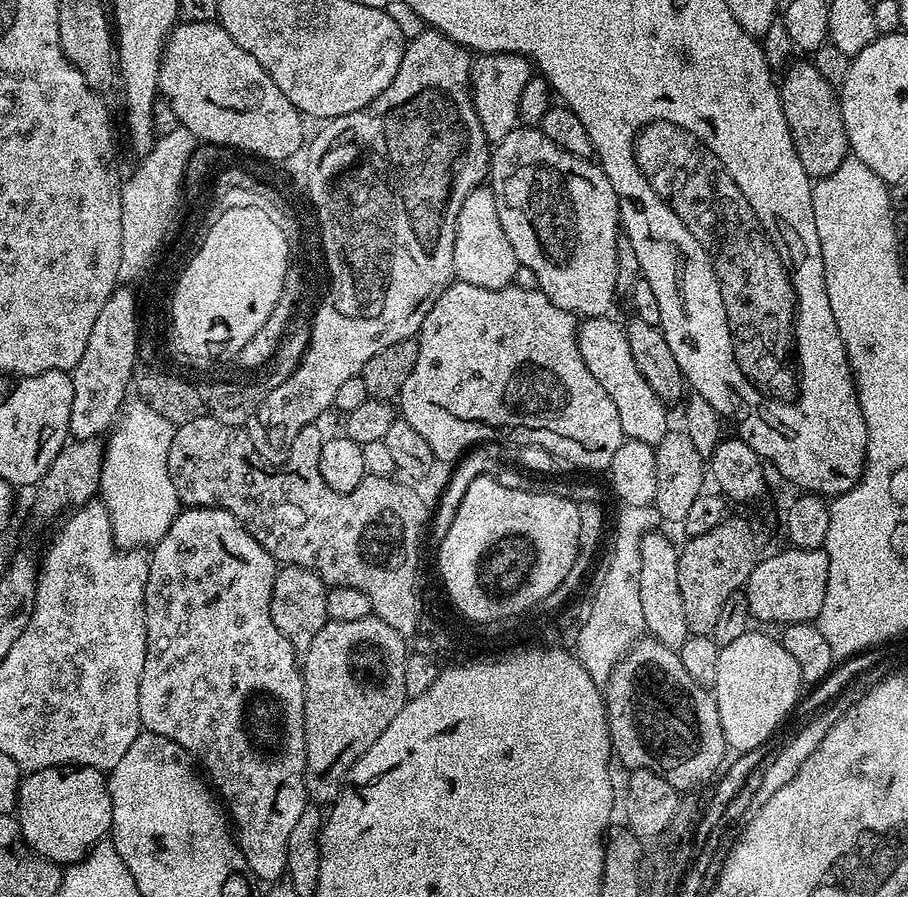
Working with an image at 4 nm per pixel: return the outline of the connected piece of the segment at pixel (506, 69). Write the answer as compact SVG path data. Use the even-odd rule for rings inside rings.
M485 52L473 59L470 70L472 105L478 114L478 122L482 122L486 138L493 145L500 144L502 138L506 138L506 134L513 132L520 124L518 98L522 98L522 90L533 74L532 61L516 52Z

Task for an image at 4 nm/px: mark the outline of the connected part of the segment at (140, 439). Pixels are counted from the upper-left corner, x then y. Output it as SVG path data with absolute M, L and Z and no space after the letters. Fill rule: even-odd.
M138 398L124 401L122 415L111 429L112 441L104 450L104 469L100 475L99 499L108 512L112 537L121 550L148 550L170 530L182 505L170 482L168 455L174 426L154 414Z

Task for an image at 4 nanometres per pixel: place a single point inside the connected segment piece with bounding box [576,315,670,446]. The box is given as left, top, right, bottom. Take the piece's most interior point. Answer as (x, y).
(605, 349)

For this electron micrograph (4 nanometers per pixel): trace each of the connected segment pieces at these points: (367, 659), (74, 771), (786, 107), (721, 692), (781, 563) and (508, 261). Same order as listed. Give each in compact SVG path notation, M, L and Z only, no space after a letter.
M370 615L366 618L358 618L355 622L334 622L329 620L328 623L322 626L322 630L318 630L318 634L314 634L314 642L310 642L310 646L302 654L304 733L306 734L304 791L311 803L321 806L331 805L332 801L336 799L336 795L340 792L340 784L346 778L350 766L354 766L354 762L358 762L358 758L362 758L362 754L366 754L366 750L370 750L370 746L374 746L374 742L378 742L378 738L382 738L382 730L386 730L386 726L390 726L390 722L394 722L394 718L398 718L398 710L402 710L402 706L409 699L406 694L406 662L410 655L410 649L404 644L407 644L405 637L400 636L398 630L394 630L391 626L386 626L386 622L382 622L382 618Z
M83 766L43 768L27 773L20 782L14 815L20 833L37 856L44 856L61 866L71 866L88 855L95 844L101 843L109 835L112 827L112 803L108 793L108 777L101 769Z
M811 62L794 64L783 73L784 81L779 81L780 105L786 114L786 126L790 130L794 150L798 150L798 162L802 162L802 170L806 170L809 180L815 182L834 174L834 170L838 170L838 166L849 159L848 135L834 85L818 74Z
M745 630L742 638L734 638L734 642L721 647L718 654L718 678L714 695L718 706L718 718L722 722L722 734L726 738L729 749L736 754L749 752L777 735L776 727L779 724L781 727L787 721L797 700L800 699L802 681L798 662L790 658L786 646L782 646L775 635L767 636L764 632Z
M785 547L785 552L776 552L773 556L757 559L754 570L750 574L747 584L742 589L742 594L748 603L748 615L753 621L761 620L762 623L797 624L798 622L815 621L822 610L822 598L826 598L826 578L830 578L830 558L823 548L794 548Z
M481 186L466 194L462 210L458 210L456 237L454 238L455 279L483 288L506 288L513 283L517 262L514 246L498 222L498 206L491 187Z

